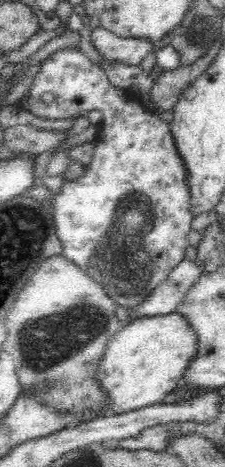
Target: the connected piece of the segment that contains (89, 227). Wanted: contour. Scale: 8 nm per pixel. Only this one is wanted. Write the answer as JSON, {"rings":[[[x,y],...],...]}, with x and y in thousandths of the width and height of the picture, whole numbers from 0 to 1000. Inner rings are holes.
{"rings":[[[329,101],[253,107],[191,128],[89,218],[102,233],[200,257],[333,255],[409,236],[458,240],[396,360],[338,385],[284,388],[267,409],[227,424],[227,452],[280,529],[276,546],[444,608],[516,655],[609,660],[680,617],[742,600],[787,565],[849,548],[831,510],[858,493],[858,463],[827,392],[836,373],[791,332],[756,268],[680,244],[680,229],[644,229],[604,195],[502,184],[467,152]]]}

